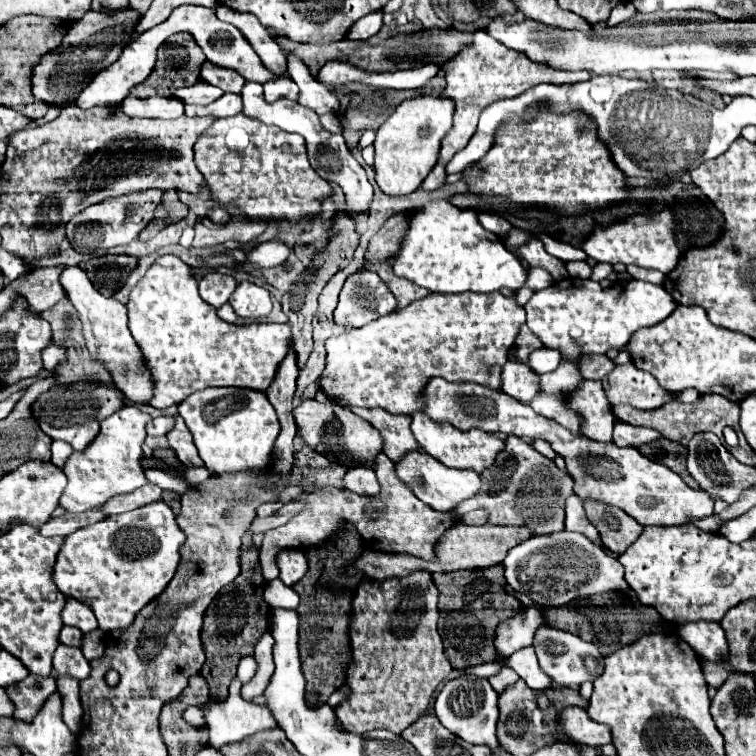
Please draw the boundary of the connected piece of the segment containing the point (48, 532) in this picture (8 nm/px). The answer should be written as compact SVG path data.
M86 510L82 514L64 514L60 518L52 518L40 528L42 536L68 536L84 526L90 526L94 522L100 522L104 514L100 510Z

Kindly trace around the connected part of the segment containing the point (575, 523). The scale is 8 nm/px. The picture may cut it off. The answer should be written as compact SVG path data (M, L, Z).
M570 496L566 500L566 530L570 532L580 532L586 538L594 540L600 544L600 534L598 530L588 522L586 514L584 514L584 506L582 500L578 496Z

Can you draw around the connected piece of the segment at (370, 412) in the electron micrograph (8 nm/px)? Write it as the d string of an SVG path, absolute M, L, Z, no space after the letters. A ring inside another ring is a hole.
M348 406L354 414L360 418L368 420L382 436L384 448L382 452L396 462L402 458L402 454L410 450L418 450L418 442L414 440L410 432L410 416L408 414L390 414L384 408L358 408L358 406Z

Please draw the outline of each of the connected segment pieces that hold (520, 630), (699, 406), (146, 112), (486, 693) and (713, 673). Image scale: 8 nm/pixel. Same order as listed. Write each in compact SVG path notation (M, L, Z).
M540 606L524 608L522 616L508 618L508 620L498 624L498 628L496 628L496 650L502 656L510 656L520 648L530 646L534 632L542 624L546 624L546 618L544 618Z
M702 394L698 398L698 402L694 402L694 404L684 404L678 398L674 398L656 410L638 410L632 406L614 406L612 410L618 420L636 424L636 426L650 426L650 428L658 430L664 438L676 440L680 444L688 444L696 432L714 432L718 438L724 438L722 430L726 426L730 426L734 432L740 432L740 428L738 428L740 406L720 394Z
M128 96L120 104L122 112L128 116L138 118L178 118L184 114L184 104L178 98L164 98L164 96L150 96L150 98L136 98Z
M460 676L456 680L450 680L444 684L440 694L436 696L434 714L438 720L458 738L470 742L470 744L486 744L492 751L499 746L496 738L496 724L498 724L498 692L490 686L486 678L478 676Z
M702 662L702 668L704 668L704 674L706 674L708 686L714 686L714 688L722 686L722 682L726 680L724 678L726 676L726 666L722 668L722 666L710 666L708 662Z

